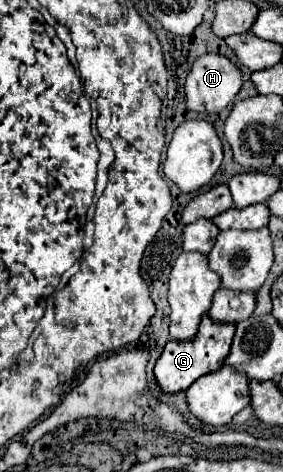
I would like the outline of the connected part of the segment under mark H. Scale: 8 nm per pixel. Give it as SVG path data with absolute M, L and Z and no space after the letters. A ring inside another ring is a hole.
M206 53L194 61L192 71L186 79L188 109L196 113L218 113L234 101L240 87L242 87L242 71L226 55Z

